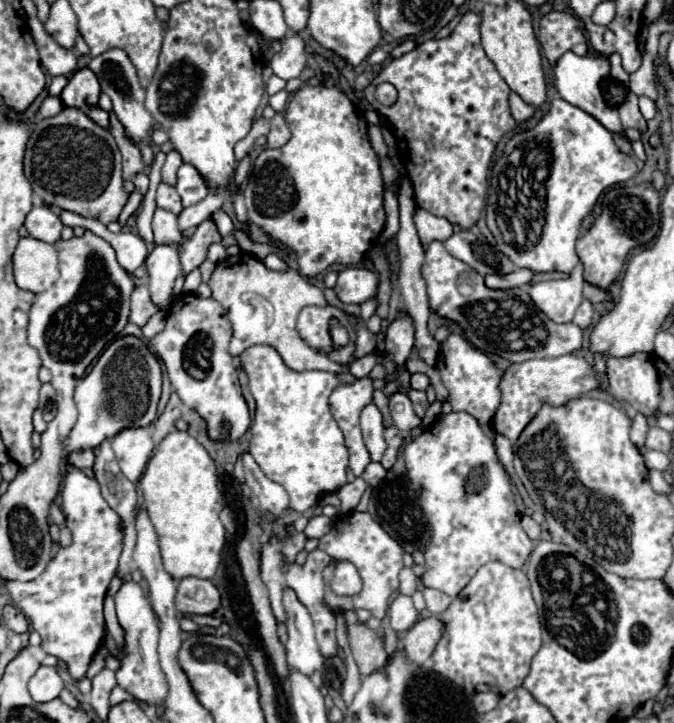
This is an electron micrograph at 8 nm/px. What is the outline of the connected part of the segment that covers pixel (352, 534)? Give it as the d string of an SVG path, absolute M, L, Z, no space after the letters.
M350 512L346 516L340 516L334 522L332 530L320 538L318 548L324 550L332 558L332 564L324 570L326 586L330 586L330 578L332 578L332 570L334 570L336 562L352 562L358 568L360 578L362 578L360 596L336 596L330 588L326 588L328 606L332 610L344 610L344 612L352 610L352 608L354 610L366 608L372 612L372 616L382 620L388 612L392 596L398 590L398 574L404 568L404 560L402 560L404 550L400 548L400 544L390 534L386 534L380 528L380 524L372 520L372 516L368 512Z

